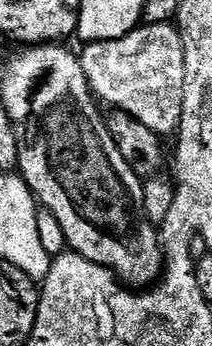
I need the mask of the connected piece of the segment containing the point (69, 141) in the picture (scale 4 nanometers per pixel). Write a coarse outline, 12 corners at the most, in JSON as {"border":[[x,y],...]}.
{"border":[[92,96],[53,101],[18,173],[67,245],[132,288],[162,238]]}

